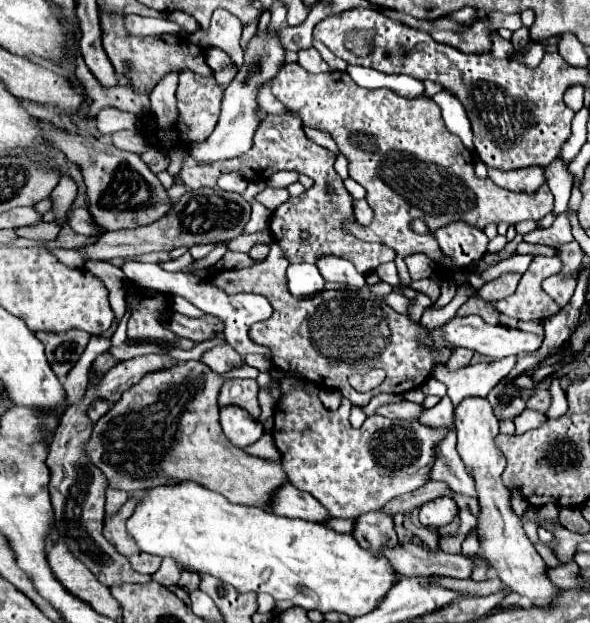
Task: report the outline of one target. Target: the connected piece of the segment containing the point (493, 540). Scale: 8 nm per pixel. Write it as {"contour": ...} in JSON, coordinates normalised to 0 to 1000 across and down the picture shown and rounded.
{"contour":[[[793,637],[780,653],[769,660],[769,682],[776,692],[776,727],[790,746],[790,753],[800,759],[810,785],[810,804],[814,804],[814,830],[810,830],[810,849],[817,859],[817,891],[831,900],[831,907],[841,913],[851,936],[875,949],[878,955],[892,955],[905,974],[929,974],[946,955],[949,945],[932,933],[929,910],[922,897],[912,891],[902,868],[892,862],[881,830],[864,817],[864,788],[851,778],[847,762],[858,750],[858,737],[847,727],[847,721],[837,714],[837,701],[844,698],[844,673],[834,663],[834,653],[827,640],[814,637]]]}

